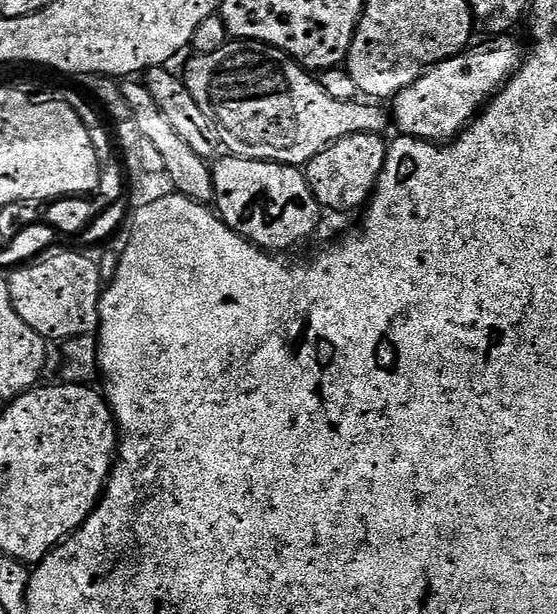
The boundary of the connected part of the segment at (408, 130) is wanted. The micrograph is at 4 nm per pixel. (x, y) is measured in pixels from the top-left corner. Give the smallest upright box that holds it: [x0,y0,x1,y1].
[390,36,526,144]

